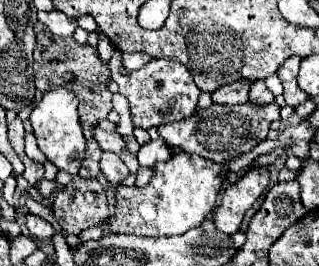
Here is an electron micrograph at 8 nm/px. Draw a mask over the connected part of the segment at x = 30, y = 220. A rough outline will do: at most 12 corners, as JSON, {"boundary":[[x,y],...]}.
{"boundary":[[27,215],[27,229],[37,239],[51,239],[51,223]]}

